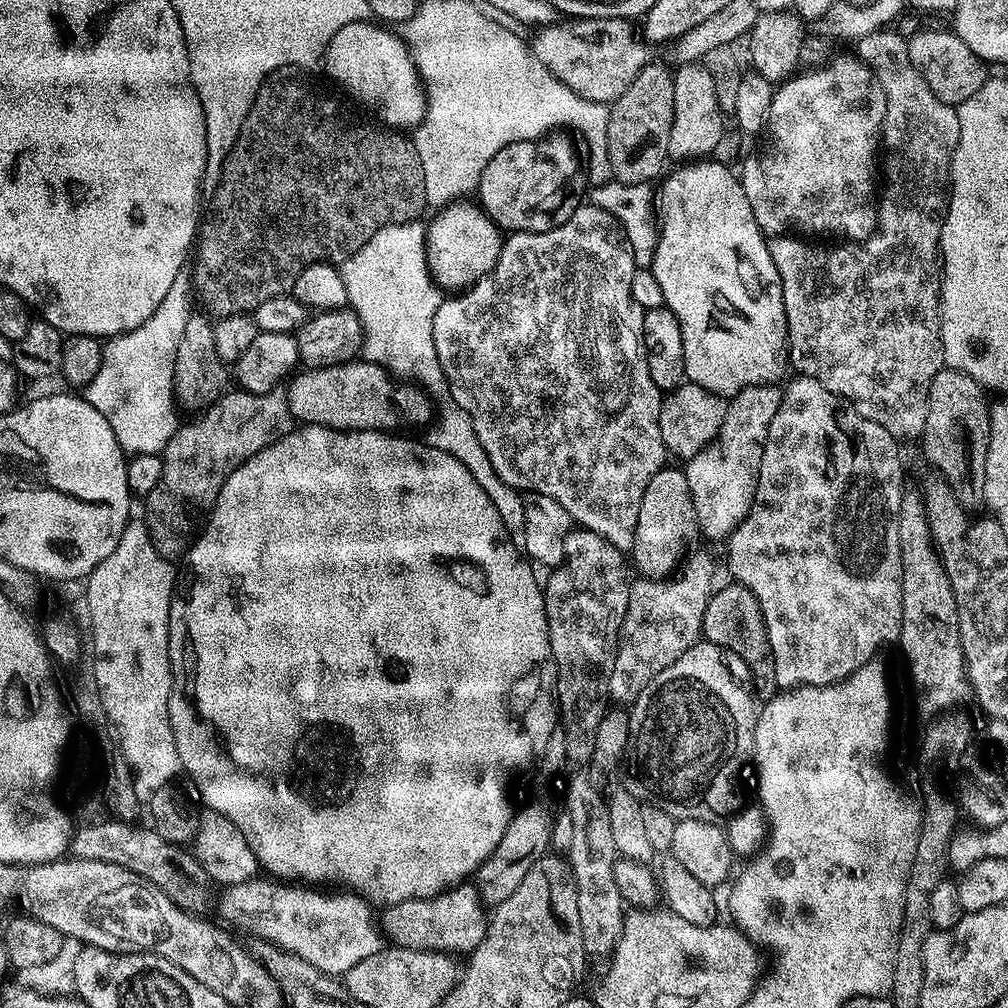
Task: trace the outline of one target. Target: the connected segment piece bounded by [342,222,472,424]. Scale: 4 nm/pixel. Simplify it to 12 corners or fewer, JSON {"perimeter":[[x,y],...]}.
{"perimeter":[[379,228],[342,265],[362,356],[424,379],[449,402],[434,350],[442,292],[425,229]]}

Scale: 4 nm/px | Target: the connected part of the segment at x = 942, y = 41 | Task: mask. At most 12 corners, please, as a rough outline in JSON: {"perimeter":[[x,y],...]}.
{"perimeter":[[953,31],[909,35],[934,96],[956,108],[988,78]]}

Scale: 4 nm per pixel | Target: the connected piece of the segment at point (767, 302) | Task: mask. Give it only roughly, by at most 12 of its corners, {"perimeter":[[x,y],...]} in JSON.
{"perimeter":[[712,158],[658,192],[651,272],[684,375],[725,398],[789,363],[782,282]]}

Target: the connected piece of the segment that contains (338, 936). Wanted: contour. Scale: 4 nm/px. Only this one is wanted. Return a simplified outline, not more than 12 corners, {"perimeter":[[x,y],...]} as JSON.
{"perimeter":[[272,878],[227,885],[221,914],[343,977],[379,952],[355,894]]}

